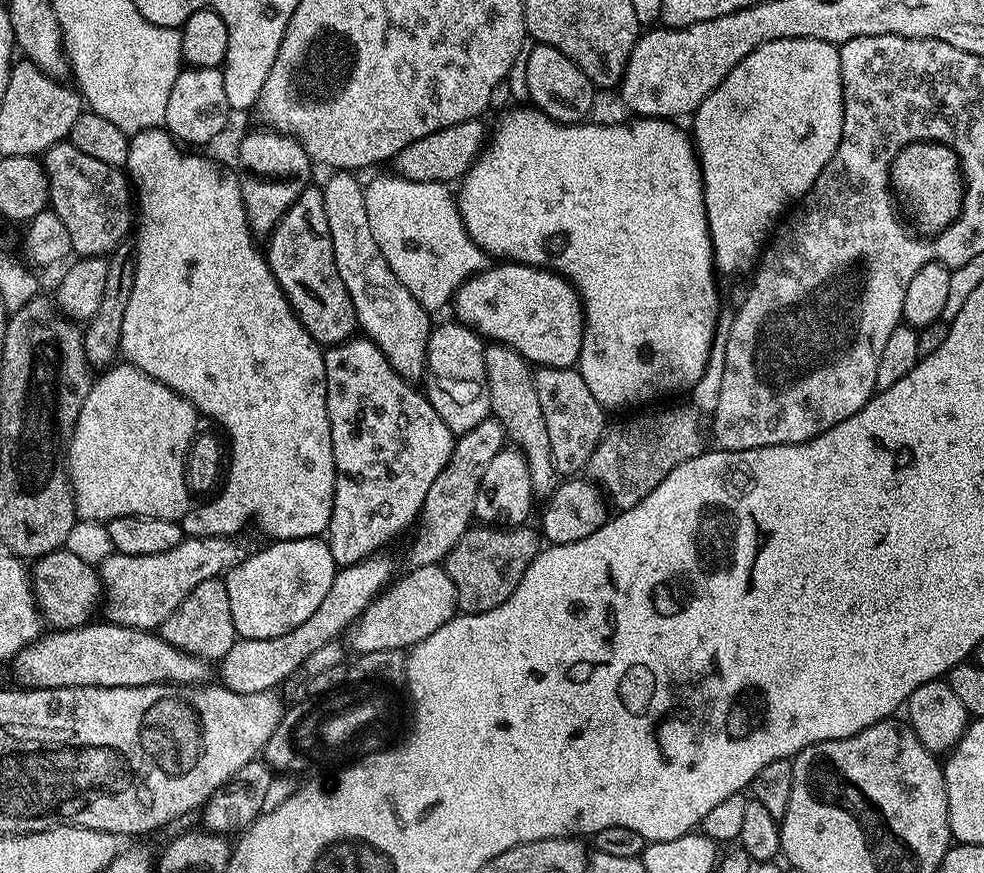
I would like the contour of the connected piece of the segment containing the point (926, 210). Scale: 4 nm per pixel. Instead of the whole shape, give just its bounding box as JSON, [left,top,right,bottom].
[890,142,964,235]

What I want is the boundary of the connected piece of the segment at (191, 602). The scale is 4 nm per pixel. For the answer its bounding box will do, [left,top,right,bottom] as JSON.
[158,579,238,662]

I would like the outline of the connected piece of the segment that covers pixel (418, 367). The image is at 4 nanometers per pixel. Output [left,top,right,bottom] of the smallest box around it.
[322,170,434,382]

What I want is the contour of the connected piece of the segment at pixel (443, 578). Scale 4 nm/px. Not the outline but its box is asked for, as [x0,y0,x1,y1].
[346,564,457,653]

